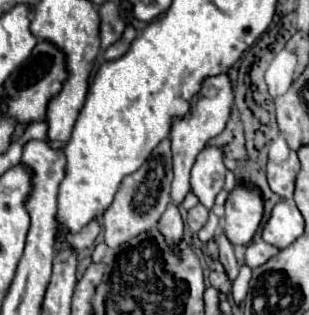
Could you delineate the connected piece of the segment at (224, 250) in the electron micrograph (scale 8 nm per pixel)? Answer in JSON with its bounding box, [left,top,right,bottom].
[215,232,239,282]

